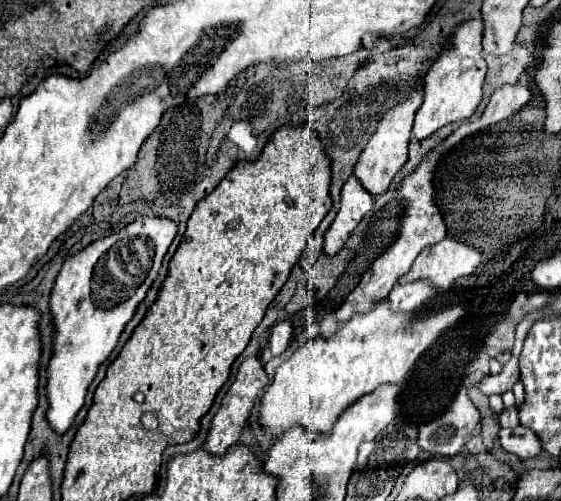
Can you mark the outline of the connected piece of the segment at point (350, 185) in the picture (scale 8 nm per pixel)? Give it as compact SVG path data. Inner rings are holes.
M350 177L344 187L342 187L342 199L340 199L342 207L334 219L334 223L330 225L330 229L326 231L326 241L324 241L324 253L328 257L334 257L342 245L346 243L346 239L350 237L350 233L356 229L356 225L360 223L360 219L372 209L374 205L374 195L370 195L356 177Z

